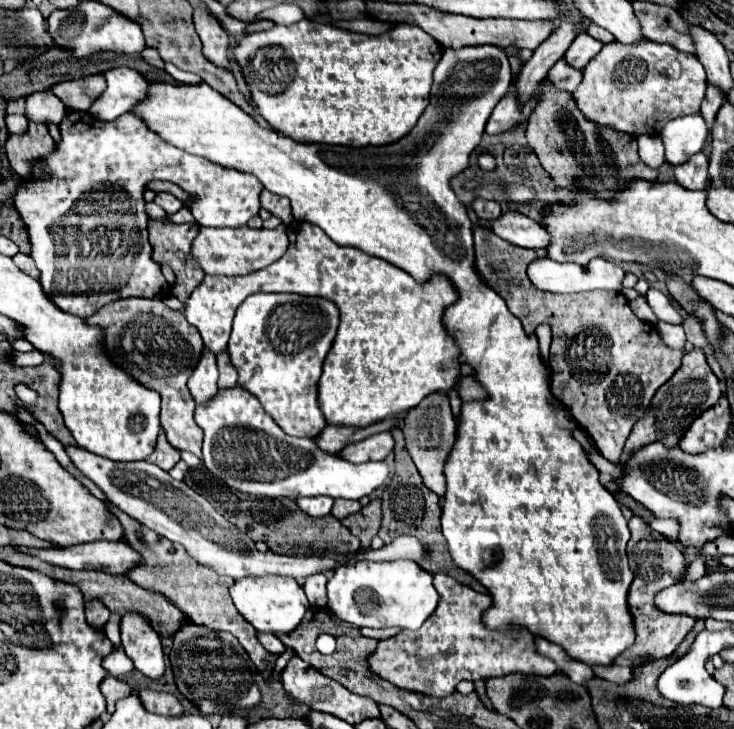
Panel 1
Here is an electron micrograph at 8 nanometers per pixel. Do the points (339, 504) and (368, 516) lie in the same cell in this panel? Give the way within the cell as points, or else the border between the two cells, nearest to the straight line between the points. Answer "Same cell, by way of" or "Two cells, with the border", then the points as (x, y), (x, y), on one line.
Two cells, with the border (341, 521), (352, 514), (356, 514), (356, 512), (359, 512), (363, 507)

